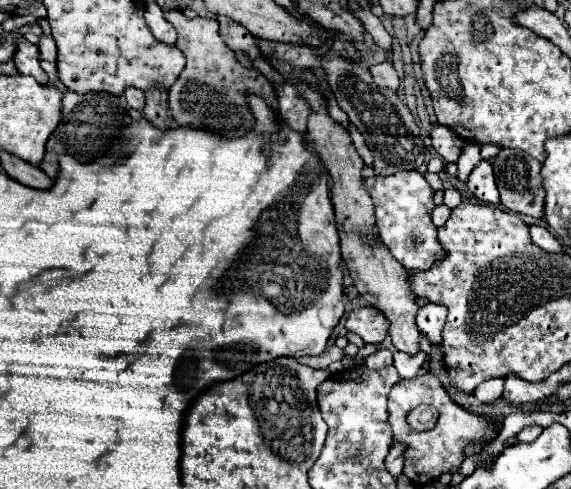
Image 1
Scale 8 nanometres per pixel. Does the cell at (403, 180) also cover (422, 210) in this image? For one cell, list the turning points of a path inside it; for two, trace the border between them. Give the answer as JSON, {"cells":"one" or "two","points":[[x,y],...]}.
{"cells":"one","points":[[408,201]]}

